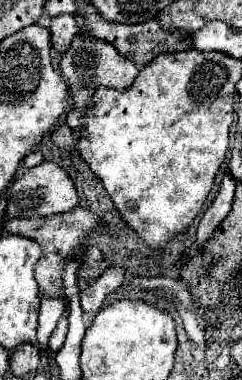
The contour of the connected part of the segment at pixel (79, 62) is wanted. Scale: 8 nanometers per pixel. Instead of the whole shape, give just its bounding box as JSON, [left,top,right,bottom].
[60,32,138,110]

